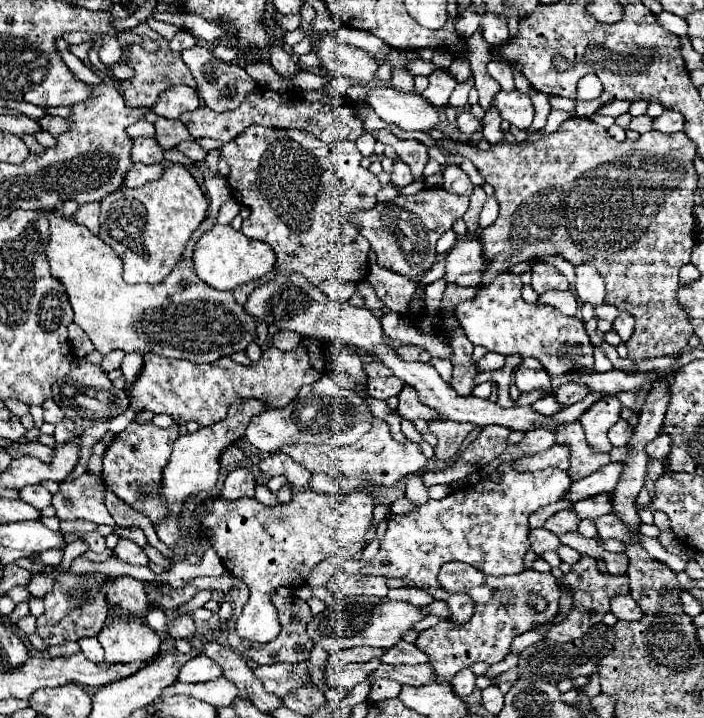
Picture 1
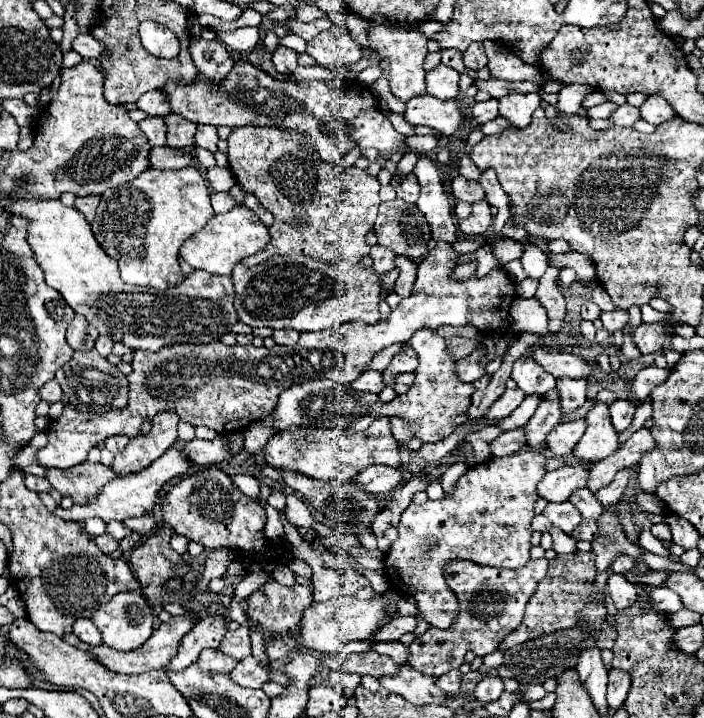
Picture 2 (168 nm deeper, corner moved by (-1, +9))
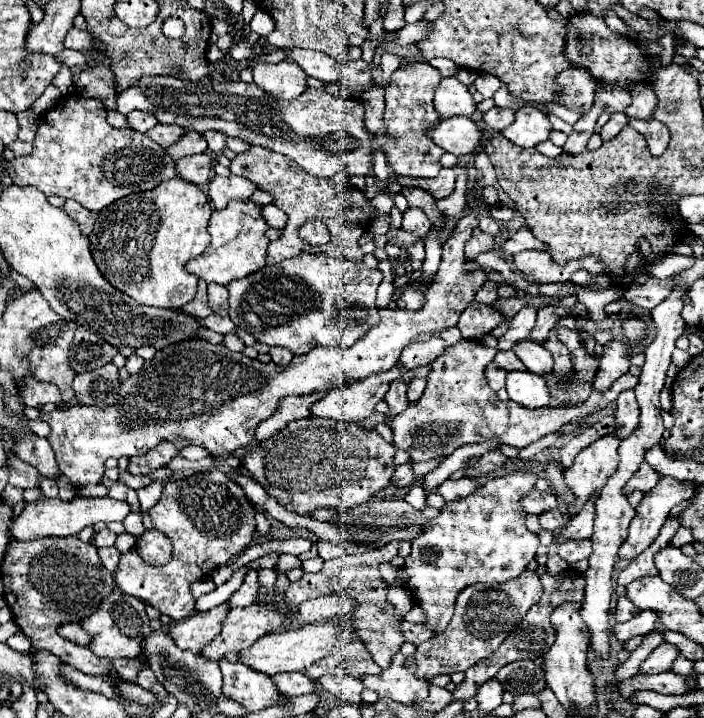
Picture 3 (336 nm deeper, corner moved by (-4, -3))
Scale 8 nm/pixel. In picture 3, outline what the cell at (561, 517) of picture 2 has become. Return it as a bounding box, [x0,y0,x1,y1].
[539,510,569,532]

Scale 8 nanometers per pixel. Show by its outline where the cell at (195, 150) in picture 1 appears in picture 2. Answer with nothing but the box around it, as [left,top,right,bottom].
[196,124,218,152]

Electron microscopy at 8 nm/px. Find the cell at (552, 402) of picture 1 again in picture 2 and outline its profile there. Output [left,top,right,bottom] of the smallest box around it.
[496,396,540,432]

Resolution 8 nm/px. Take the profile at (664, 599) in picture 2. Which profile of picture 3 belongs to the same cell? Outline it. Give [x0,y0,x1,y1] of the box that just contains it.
[613,610,659,642]

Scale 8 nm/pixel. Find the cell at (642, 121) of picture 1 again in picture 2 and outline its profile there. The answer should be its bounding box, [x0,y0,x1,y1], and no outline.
[610,104,640,126]

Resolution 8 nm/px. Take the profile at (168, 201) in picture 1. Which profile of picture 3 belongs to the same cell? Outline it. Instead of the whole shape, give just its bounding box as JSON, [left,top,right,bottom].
[89,178,213,308]

